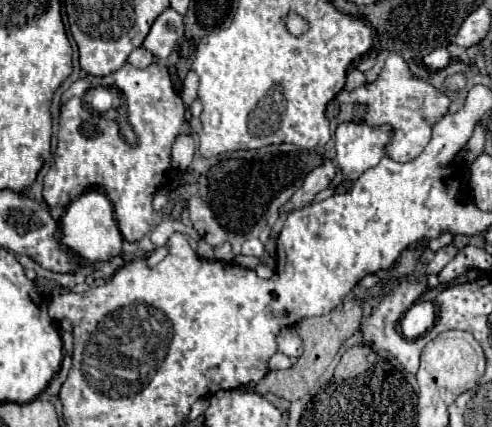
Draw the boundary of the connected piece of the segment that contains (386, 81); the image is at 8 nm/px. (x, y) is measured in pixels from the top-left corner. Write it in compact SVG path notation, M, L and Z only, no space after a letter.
M389 55L383 67L383 73L379 79L371 85L357 87L355 91L348 92L343 89L336 96L340 104L342 103L365 103L367 105L367 115L365 121L371 125L383 125L389 123L393 127L393 139L387 145L387 153L393 161L407 163L415 159L423 147L429 143L431 137L431 127L447 113L449 107L449 97L435 87L431 87L425 81L419 81L413 77L409 71L407 63L399 55Z

